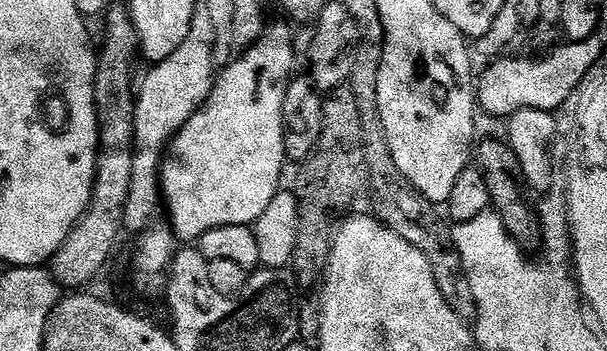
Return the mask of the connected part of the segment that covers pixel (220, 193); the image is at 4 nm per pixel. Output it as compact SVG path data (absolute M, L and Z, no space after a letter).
M285 22L266 25L256 46L250 46L216 75L209 99L193 113L185 127L178 130L168 147L159 185L164 209L165 206L169 209L168 225L173 227L173 233L182 243L196 243L203 232L211 232L211 228L256 223L257 218L263 216L267 204L271 204L278 190L282 189L281 169L287 166L283 144L283 96L294 73L295 61L294 27Z

